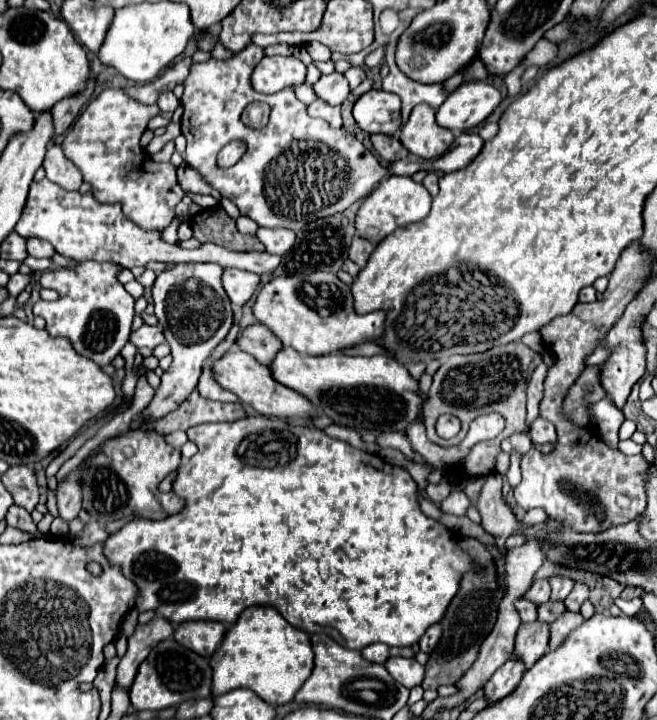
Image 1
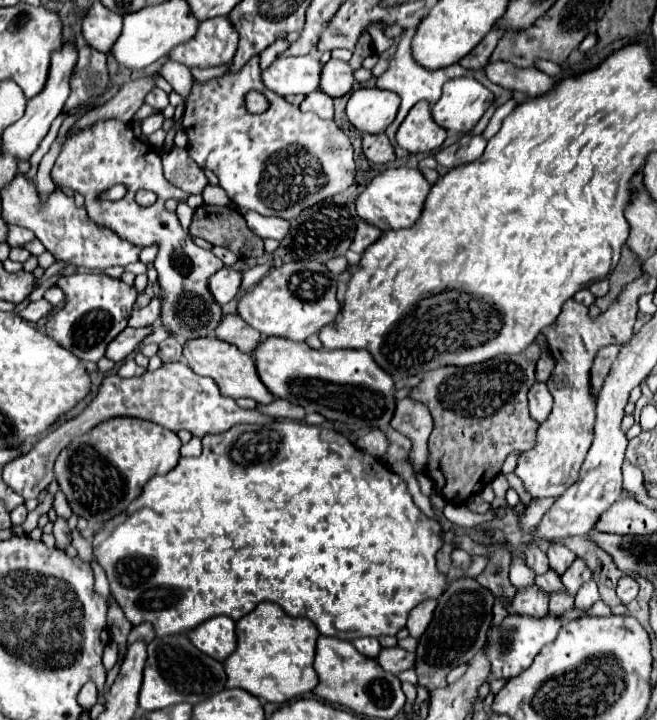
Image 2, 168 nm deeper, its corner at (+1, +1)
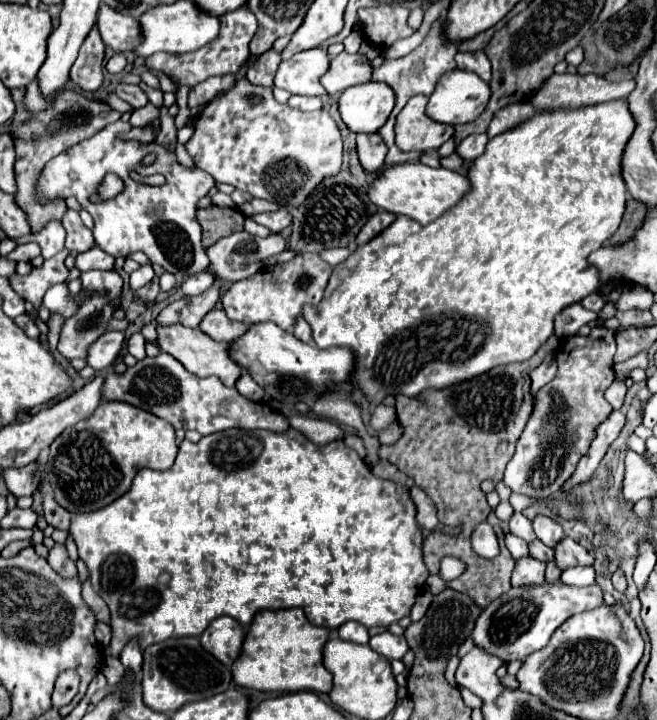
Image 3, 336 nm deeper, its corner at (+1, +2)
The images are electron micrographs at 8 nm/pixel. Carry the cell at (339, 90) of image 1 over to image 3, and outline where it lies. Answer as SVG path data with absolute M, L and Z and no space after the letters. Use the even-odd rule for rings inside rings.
M343 51L331 59L329 71L321 77L321 85L329 95L337 95L353 85L367 83L371 79L371 73L373 69L365 57L359 53L349 55Z

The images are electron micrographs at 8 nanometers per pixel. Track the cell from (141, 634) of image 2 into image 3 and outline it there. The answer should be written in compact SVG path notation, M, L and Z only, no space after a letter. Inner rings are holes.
M133 639L133 643L127 643L125 649L121 651L121 663L129 669L133 669L135 673L141 671L141 663L143 663L143 651L141 647L137 647L137 639Z

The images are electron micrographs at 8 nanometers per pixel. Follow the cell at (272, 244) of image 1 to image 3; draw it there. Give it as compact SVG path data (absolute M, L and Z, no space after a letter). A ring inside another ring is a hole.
M277 209L273 213L259 213L253 219L255 219L255 223L265 225L273 233L281 233L285 227L291 225L291 215L285 209Z

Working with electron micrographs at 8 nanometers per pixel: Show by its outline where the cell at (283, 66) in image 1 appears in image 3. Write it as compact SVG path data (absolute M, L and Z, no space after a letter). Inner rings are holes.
M307 49L293 59L281 61L277 75L275 75L275 87L289 91L291 95L323 95L325 89L321 87L319 79L329 69L329 57L327 51Z

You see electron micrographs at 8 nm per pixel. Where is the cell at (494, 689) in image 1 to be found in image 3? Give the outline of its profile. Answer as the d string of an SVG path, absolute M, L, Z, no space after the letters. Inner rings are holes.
M559 581L553 585L543 583L541 587L513 587L511 591L489 603L489 607L485 607L475 623L471 639L483 651L501 657L503 663L523 661L533 651L543 649L555 629L563 625L563 621L577 613L601 607L603 603L603 591L599 589L599 585L571 587Z

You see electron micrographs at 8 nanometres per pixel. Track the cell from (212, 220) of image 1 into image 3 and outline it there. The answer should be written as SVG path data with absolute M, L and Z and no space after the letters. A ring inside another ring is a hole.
M211 205L207 209L197 211L197 221L203 227L203 247L211 247L233 231L241 231L245 217L237 209Z

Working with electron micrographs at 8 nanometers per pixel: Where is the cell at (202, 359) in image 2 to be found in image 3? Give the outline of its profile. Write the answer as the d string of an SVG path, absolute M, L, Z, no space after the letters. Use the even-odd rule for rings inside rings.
M169 325L169 327L157 327L157 335L159 335L157 341L159 341L161 349L165 353L173 355L179 363L183 363L187 371L193 371L193 375L199 375L199 377L215 375L221 379L221 383L225 387L235 387L237 379L243 375L243 367L239 363L235 363L229 355L231 345L213 341L201 329L191 329L191 327L183 327L183 325Z

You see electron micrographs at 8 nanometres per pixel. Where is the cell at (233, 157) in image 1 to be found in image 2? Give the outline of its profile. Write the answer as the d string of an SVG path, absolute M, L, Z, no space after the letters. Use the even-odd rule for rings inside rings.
M159 146L157 152L163 160L165 178L177 188L185 188L185 192L189 194L201 194L203 188L209 184L201 168L189 160L185 148L173 146L169 152L165 152L165 146Z

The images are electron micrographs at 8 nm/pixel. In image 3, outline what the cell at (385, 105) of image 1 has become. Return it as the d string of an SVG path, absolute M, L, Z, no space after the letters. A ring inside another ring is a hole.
M361 83L343 91L339 113L353 133L379 131L395 105L395 93L387 83Z

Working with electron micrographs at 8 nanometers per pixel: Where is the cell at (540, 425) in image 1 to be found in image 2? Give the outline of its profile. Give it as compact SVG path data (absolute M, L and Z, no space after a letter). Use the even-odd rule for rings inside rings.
M535 382L529 390L529 412L539 424L541 424L541 420L545 420L545 416L549 416L551 404L553 404L553 398L549 394L547 384Z

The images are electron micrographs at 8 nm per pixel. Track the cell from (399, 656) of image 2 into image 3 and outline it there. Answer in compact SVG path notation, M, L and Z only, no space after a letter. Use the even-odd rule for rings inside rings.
M381 633L381 635L371 637L369 645L371 645L373 651L377 651L383 657L387 657L389 661L403 659L403 655L409 651L407 641L403 637L395 637L391 633Z

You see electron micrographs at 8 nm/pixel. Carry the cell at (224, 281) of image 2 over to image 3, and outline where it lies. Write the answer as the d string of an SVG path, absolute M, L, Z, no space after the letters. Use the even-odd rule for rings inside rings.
M205 271L205 273L199 273L199 275L189 277L189 279L181 285L181 289L183 289L185 295L193 297L193 295L201 295L201 291L207 291L211 285L213 285L213 273Z

